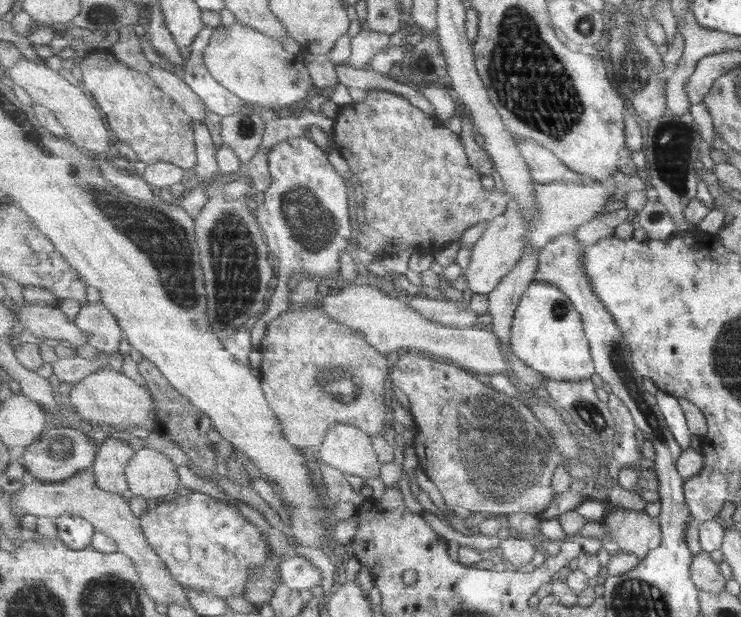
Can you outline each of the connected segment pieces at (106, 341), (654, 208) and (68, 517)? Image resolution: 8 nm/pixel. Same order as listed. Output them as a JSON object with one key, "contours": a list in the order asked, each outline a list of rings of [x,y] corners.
{"contours":[[[[102,300],[81,306],[74,322],[86,334],[91,346],[115,357],[122,356],[120,342],[126,338],[126,332]]],[[[657,200],[645,205],[645,209],[638,213],[639,221],[648,234],[649,239],[663,241],[673,235],[676,230],[676,224],[667,214],[663,204]]],[[[63,514],[53,521],[58,530],[57,536],[67,547],[71,547],[72,550],[84,550],[92,546],[93,535],[97,531],[89,519],[79,515]]]]}

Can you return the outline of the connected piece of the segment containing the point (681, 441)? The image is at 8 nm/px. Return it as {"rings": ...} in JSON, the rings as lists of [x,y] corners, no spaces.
{"rings":[[[657,390],[654,397],[660,408],[660,414],[664,417],[664,424],[672,434],[672,438],[679,444],[681,450],[689,449],[689,430],[683,420],[683,412],[679,410],[679,400],[673,396],[667,396],[666,391]]]}

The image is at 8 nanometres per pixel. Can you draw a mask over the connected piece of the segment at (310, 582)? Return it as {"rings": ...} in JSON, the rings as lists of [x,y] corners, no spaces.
{"rings":[[[289,554],[282,561],[280,578],[281,583],[289,585],[293,590],[311,590],[324,581],[321,570],[311,560],[296,554]]]}

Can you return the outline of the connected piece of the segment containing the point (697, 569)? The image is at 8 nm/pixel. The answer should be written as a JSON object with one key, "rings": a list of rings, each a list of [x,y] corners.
{"rings":[[[698,552],[692,555],[691,579],[696,589],[709,594],[719,594],[724,591],[725,579],[709,553]]]}

